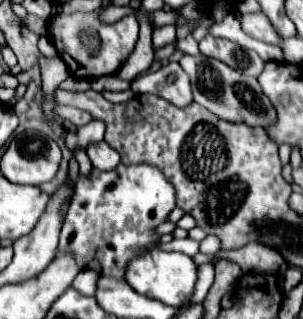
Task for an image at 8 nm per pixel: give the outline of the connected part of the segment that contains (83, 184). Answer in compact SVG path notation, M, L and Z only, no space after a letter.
M120 162L114 170L106 170L106 172L92 168L88 176L80 174L74 184L74 196L60 232L58 252L72 254L82 270L94 270L98 276L124 280L130 260L160 246L160 236L156 234L156 228L168 220L174 208L176 208L176 190L156 166L150 164L124 166Z

